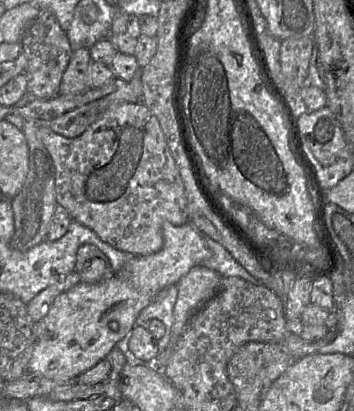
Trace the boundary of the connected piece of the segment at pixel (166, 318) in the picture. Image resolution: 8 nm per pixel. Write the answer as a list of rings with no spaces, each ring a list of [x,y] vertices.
[[[178,285],[168,286],[157,293],[151,303],[145,307],[136,320],[136,325],[146,326],[152,319],[158,319],[165,325],[165,334],[158,340],[160,357],[170,341],[171,329],[174,322],[174,306],[178,295]]]

